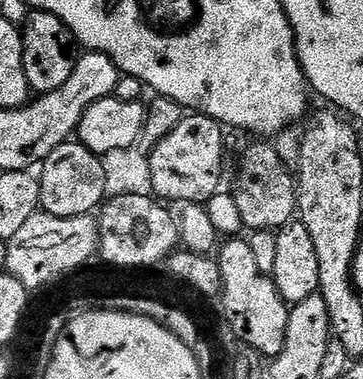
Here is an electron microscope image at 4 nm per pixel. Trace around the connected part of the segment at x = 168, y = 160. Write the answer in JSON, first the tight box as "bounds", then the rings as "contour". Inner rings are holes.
{"bounds":[148,113,226,204],"contour":[[[190,113],[183,118],[180,125],[176,125],[176,129],[172,129],[172,133],[168,133],[168,137],[164,137],[164,141],[160,141],[160,145],[156,145],[156,149],[149,152],[148,158],[150,163],[150,171],[152,175],[151,185],[153,194],[159,200],[178,199],[185,200],[193,191],[202,191],[196,195],[197,202],[206,204],[213,195],[217,195],[222,183],[222,166],[226,163],[226,135],[222,124],[218,123],[212,117],[201,113]]]}

